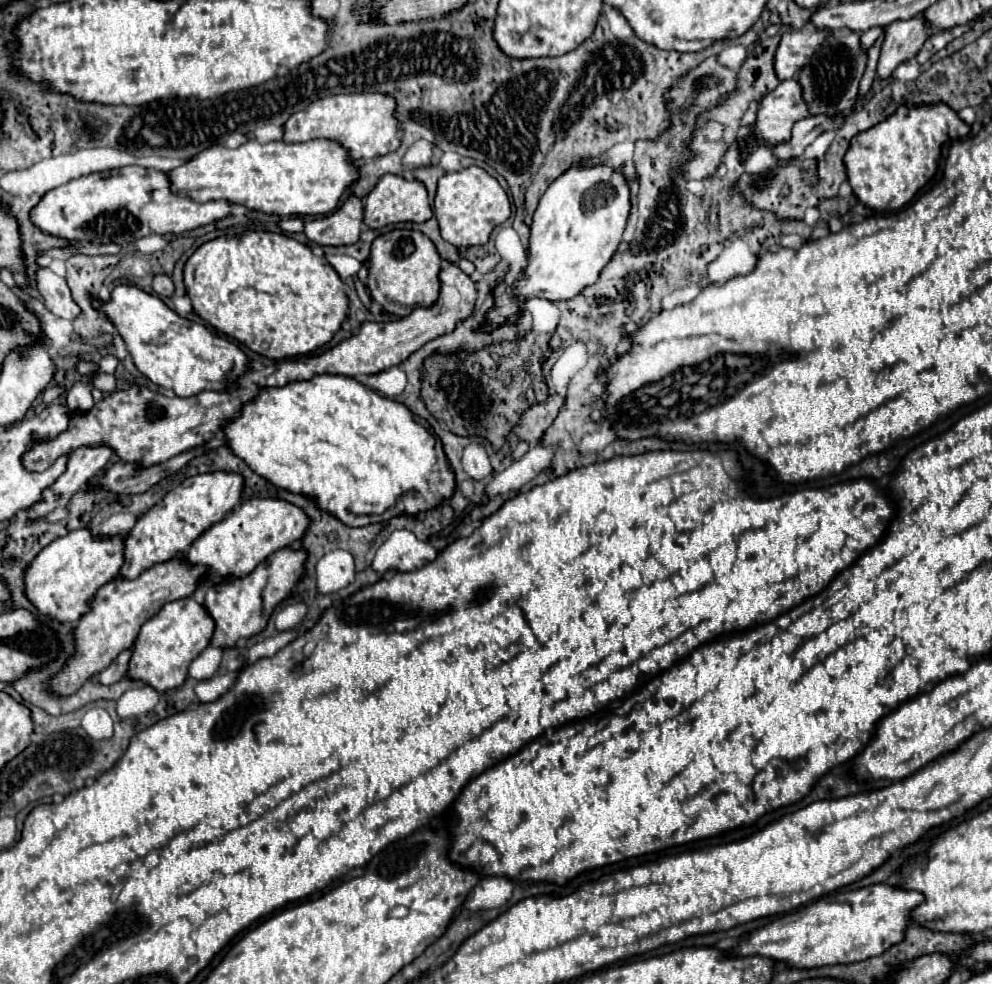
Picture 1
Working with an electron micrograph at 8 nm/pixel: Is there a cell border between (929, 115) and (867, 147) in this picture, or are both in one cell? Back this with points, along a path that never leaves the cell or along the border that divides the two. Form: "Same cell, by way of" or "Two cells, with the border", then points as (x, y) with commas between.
Same cell, by way of (880, 134)

